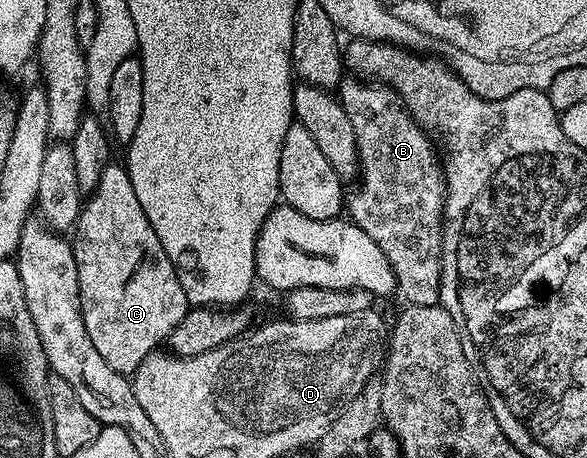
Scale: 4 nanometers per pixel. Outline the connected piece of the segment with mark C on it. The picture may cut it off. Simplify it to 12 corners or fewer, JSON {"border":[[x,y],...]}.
{"border":[[121,162],[72,231],[84,329],[116,373],[188,304]]}

